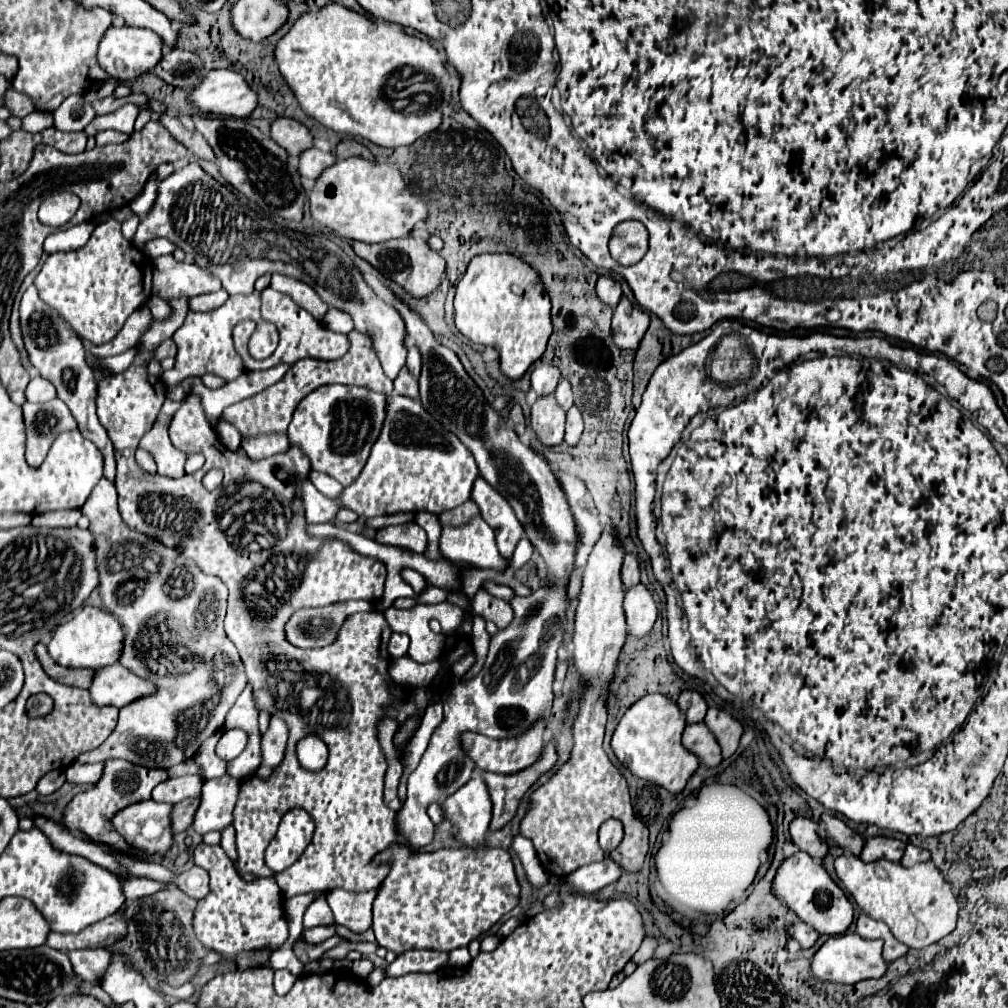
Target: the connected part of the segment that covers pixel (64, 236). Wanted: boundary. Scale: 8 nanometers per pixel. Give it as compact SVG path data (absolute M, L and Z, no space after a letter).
M90 220L90 222L82 222L78 226L72 226L68 230L58 230L54 234L50 234L44 242L44 252L46 254L54 254L54 252L68 252L68 250L78 250L82 248L92 230L96 228L96 222Z

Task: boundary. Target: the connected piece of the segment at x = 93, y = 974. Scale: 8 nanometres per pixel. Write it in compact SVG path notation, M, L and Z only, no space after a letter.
M106 948L74 950L68 956L72 960L76 974L82 976L84 980L90 980L90 982L98 982L102 978L102 974L106 972L108 960L110 960L110 952Z

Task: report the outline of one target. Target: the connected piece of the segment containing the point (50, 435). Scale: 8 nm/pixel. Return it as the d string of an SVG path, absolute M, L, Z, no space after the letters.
M54 398L44 404L26 402L22 410L28 432L26 462L30 462L30 466L42 464L58 434L66 430L78 430L78 422L74 422L72 414L68 412L68 406L60 398Z

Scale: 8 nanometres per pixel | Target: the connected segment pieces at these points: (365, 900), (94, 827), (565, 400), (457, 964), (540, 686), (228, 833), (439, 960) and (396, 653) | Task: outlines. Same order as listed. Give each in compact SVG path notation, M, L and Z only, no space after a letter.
M330 890L328 892L328 906L334 912L334 920L340 926L348 926L354 932L364 932L372 924L372 900L374 892L364 894L350 894L346 890Z
M110 760L106 762L106 770L102 774L102 780L88 792L82 792L78 794L64 810L64 824L68 826L68 830L74 830L74 832L82 832L86 834L88 838L96 840L96 842L104 842L104 844L110 844L112 848L120 850L120 852L130 852L134 856L144 856L142 852L138 850L132 850L122 838L120 834L114 832L112 824L110 824L110 810L116 812L116 810L122 810L134 802L142 802L142 800L148 800L150 798L150 792L154 786L158 786L160 782L164 782L168 778L166 770L162 768L144 768L144 766L136 766L136 764L130 764L126 760Z
M560 380L554 396L556 396L556 402L562 406L564 412L572 408L572 404L574 404L572 402L572 388L570 388L570 382L568 380Z
M461 947L455 950L452 950L449 953L449 961L448 963L455 968L463 968L467 966L472 960L468 948Z
M400 308L400 314L422 354L422 372L418 378L422 406L466 444L476 458L480 476L508 500L520 522L524 516L524 532L546 560L546 576L542 578L540 588L526 598L512 598L514 620L492 636L482 672L466 684L456 682L442 698L444 720L434 730L428 750L408 778L404 810L396 812L400 834L410 846L420 848L432 840L435 831L434 822L426 812L428 806L442 802L470 780L472 760L466 758L458 746L460 734L472 730L490 738L516 738L550 714L556 656L568 630L568 608L572 606L568 582L576 568L576 552L582 544L582 534L576 528L568 498L550 464L530 446L522 444L508 422L486 402L486 398L482 400L482 390L466 374L458 356L442 346L414 312Z
M226 826L222 830L220 846L226 850L226 854L232 858L232 862L236 862L236 844L234 844L234 828L232 826Z
M408 950L400 954L388 968L388 976L402 976L408 972L434 972L446 964L446 954L436 950Z
M392 632L392 638L388 642L388 652L392 658L400 658L408 652L408 644L410 644L410 638L406 634L396 634Z

